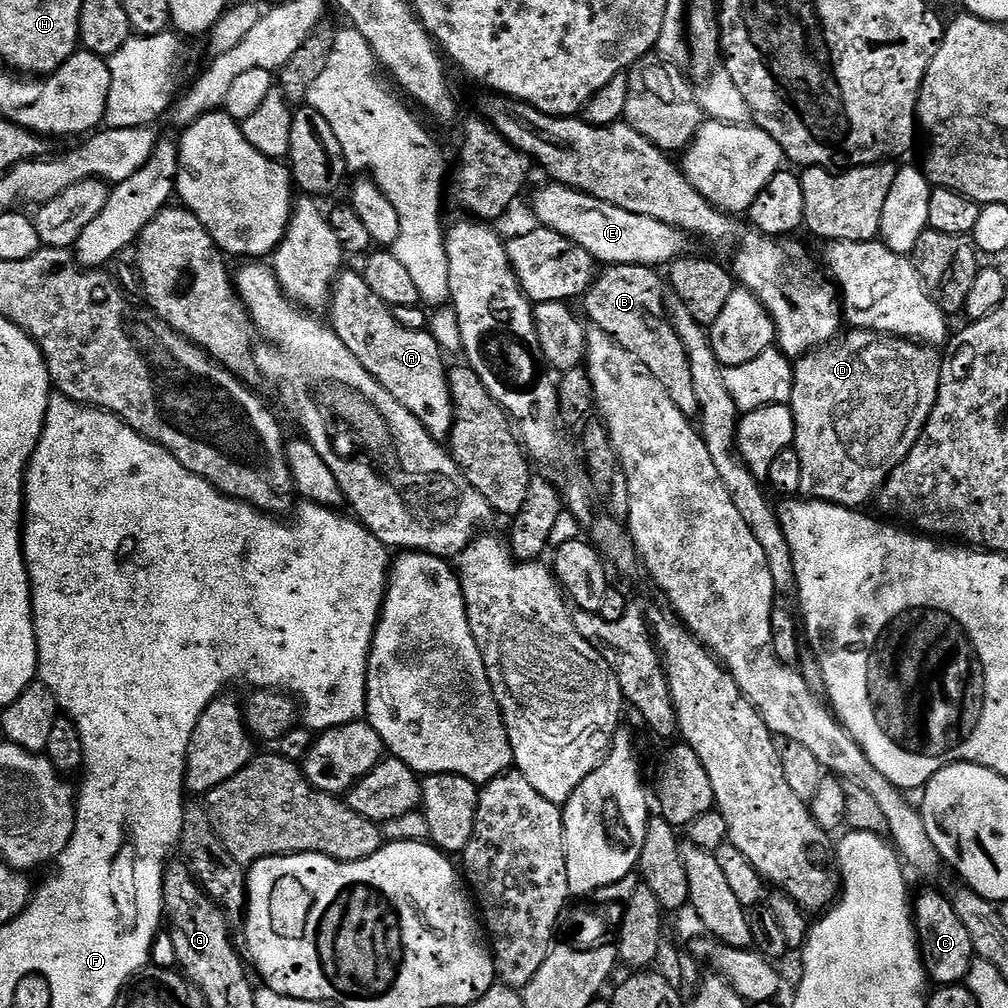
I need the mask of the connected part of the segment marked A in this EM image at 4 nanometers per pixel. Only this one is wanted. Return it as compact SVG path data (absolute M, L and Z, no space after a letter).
M341 271L332 284L332 299L330 301L330 327L336 331L338 338L362 362L362 366L379 382L438 442L444 442L451 437L452 423L454 422L454 410L452 409L452 395L448 385L449 369L444 368L444 356L440 353L440 344L431 336L431 331L415 332L406 330L406 326L398 326L392 317L392 308L370 286L366 286L363 275L359 271Z

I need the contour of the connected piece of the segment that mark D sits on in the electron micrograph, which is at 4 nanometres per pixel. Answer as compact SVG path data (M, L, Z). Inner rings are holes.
M852 330L849 331L849 333L850 334L848 337L846 337L847 335L845 335L839 342L826 344L823 348L817 348L815 352L807 352L806 355L799 357L799 359L795 361L795 372L793 374L793 394L790 401L790 407L792 410L792 417L794 418L794 426L796 427L794 447L796 449L796 453L798 454L798 462L802 462L802 486L800 487L799 495L810 500L820 500L824 504L836 504L837 506L839 506L839 508L851 508L853 510L860 510L865 507L863 504L866 503L867 500L871 498L871 496L873 499L873 497L875 497L877 493L879 493L880 489L883 488L884 483L888 481L888 475L890 475L890 473L892 473L892 471L894 471L894 469L896 469L897 466L899 466L900 463L902 463L903 460L906 459L906 457L910 454L910 450L914 445L916 445L918 438L924 432L926 422L930 418L930 414L934 410L936 399L938 398L941 361L939 359L936 360L935 354L932 353L935 351L933 351L931 347L925 346L923 344L918 344L910 340L901 340L899 336L887 336L885 332L866 332L863 330Z

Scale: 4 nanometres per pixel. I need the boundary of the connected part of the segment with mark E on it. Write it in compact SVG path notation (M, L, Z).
M555 182L549 185L532 202L537 223L570 238L601 265L641 264L655 269L658 264L667 266L673 260L679 260L689 251L689 237L674 226L663 224L654 218L646 218L642 214L630 214L630 210L622 210L610 202L602 202L574 188Z

